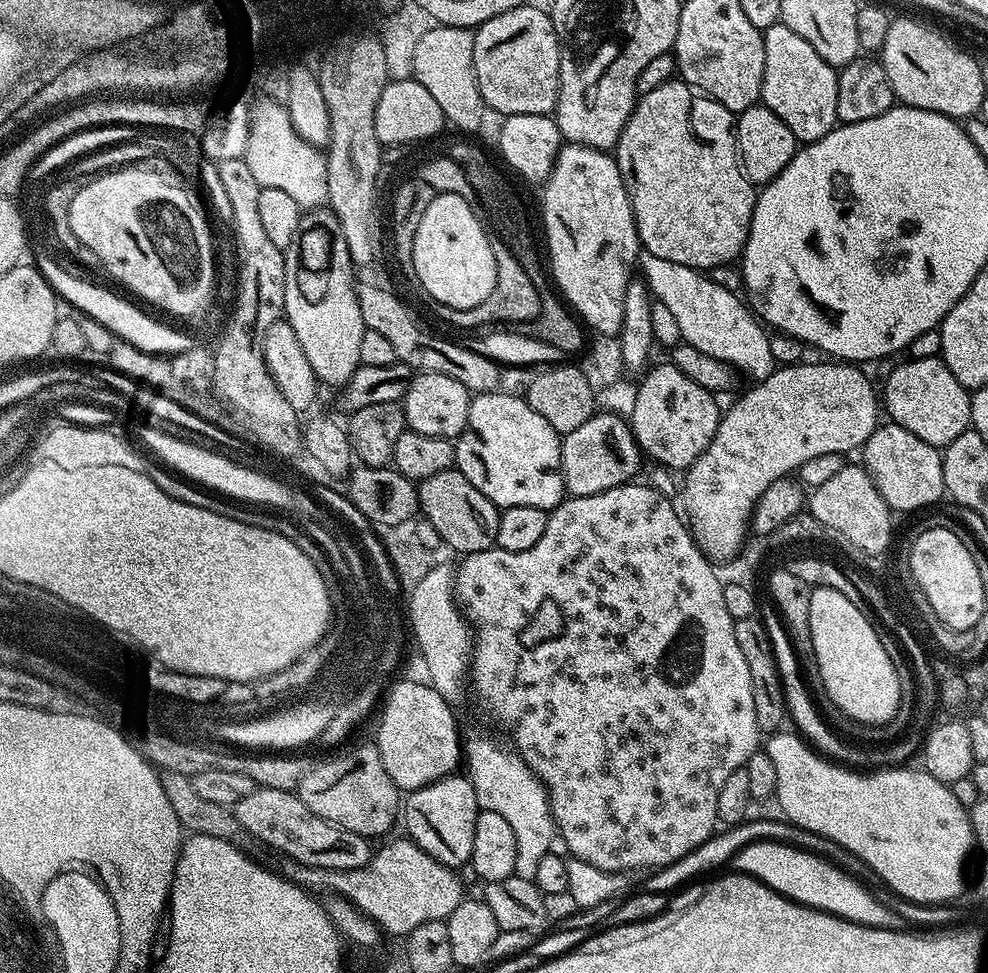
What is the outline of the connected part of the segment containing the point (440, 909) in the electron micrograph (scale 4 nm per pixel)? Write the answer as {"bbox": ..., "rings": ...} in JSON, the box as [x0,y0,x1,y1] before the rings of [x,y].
{"bbox":[278,840,466,938],"rings":[[[391,840],[387,841],[389,844],[385,848],[377,847],[373,851],[366,866],[358,866],[354,870],[311,868],[284,858],[279,861],[278,872],[299,888],[313,893],[332,892],[328,894],[348,900],[362,915],[376,923],[381,933],[387,935],[389,932],[392,936],[404,938],[410,930],[414,930],[414,926],[422,926],[422,922],[447,921],[449,914],[466,896],[461,877],[453,869],[442,866],[442,862],[430,858],[430,854],[412,840]]]}

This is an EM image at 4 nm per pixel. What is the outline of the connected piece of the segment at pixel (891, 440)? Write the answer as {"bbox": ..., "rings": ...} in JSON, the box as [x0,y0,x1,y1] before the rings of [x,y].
{"bbox":[862,422,945,513],"rings":[[[891,422],[881,423],[874,430],[874,434],[870,434],[870,438],[864,444],[862,449],[862,467],[870,474],[870,478],[874,482],[874,486],[878,490],[878,494],[882,494],[882,498],[892,509],[893,513],[912,512],[915,508],[924,508],[927,504],[939,505],[945,499],[944,479],[942,478],[942,462],[944,457],[941,449],[930,446],[930,442],[922,442],[922,438],[917,438],[914,434],[910,434],[910,430],[906,430],[902,426]]]}

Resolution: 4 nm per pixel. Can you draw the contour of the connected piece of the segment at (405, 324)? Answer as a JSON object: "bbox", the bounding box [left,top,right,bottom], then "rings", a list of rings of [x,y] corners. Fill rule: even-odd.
{"bbox":[356,282,501,393],"rings":[[[374,282],[357,283],[356,297],[358,308],[362,310],[362,322],[365,328],[378,330],[378,334],[384,335],[390,346],[394,346],[394,354],[397,361],[411,366],[413,373],[429,372],[430,374],[446,374],[446,378],[454,378],[454,382],[462,382],[469,393],[495,392],[501,387],[501,365],[496,361],[486,358],[477,352],[475,347],[464,344],[455,344],[452,340],[443,340],[432,332],[416,325],[409,306],[397,293],[390,290],[382,290]]]}

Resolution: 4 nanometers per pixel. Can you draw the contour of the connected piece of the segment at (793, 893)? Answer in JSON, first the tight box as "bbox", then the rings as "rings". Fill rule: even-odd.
{"bbox":[730,840,907,931],"rings":[[[763,840],[760,843],[751,842],[735,853],[730,861],[731,869],[739,875],[752,876],[764,885],[770,886],[784,897],[790,897],[797,904],[820,912],[830,913],[858,925],[868,925],[871,928],[894,929],[903,931],[907,921],[893,907],[884,906],[872,893],[868,892],[857,877],[850,876],[840,867],[807,854],[796,847]]]}

